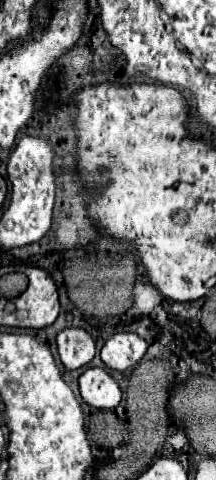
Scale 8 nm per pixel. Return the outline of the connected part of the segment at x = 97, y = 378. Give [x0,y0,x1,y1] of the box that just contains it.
[79,368,121,410]

